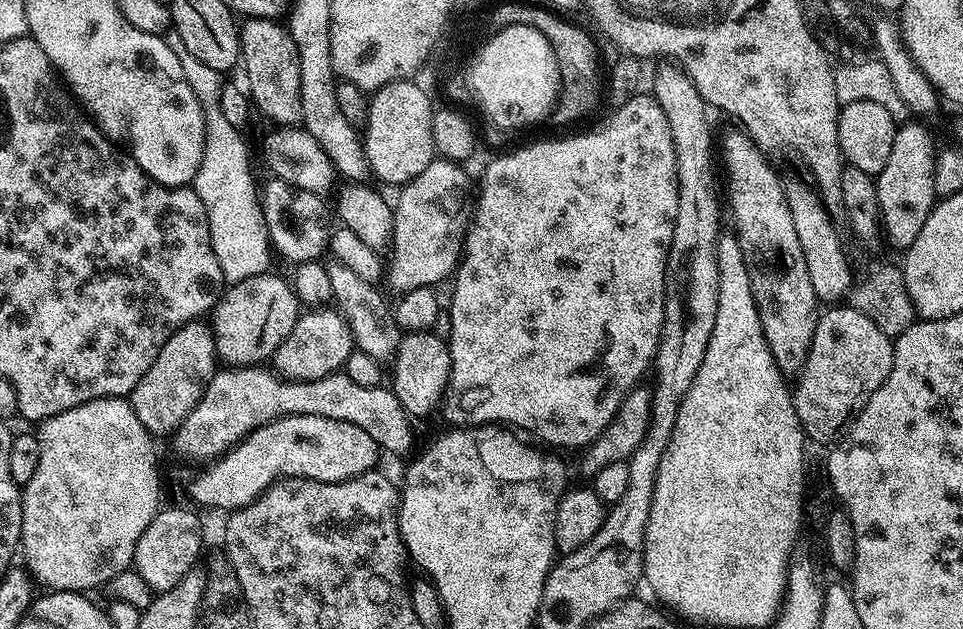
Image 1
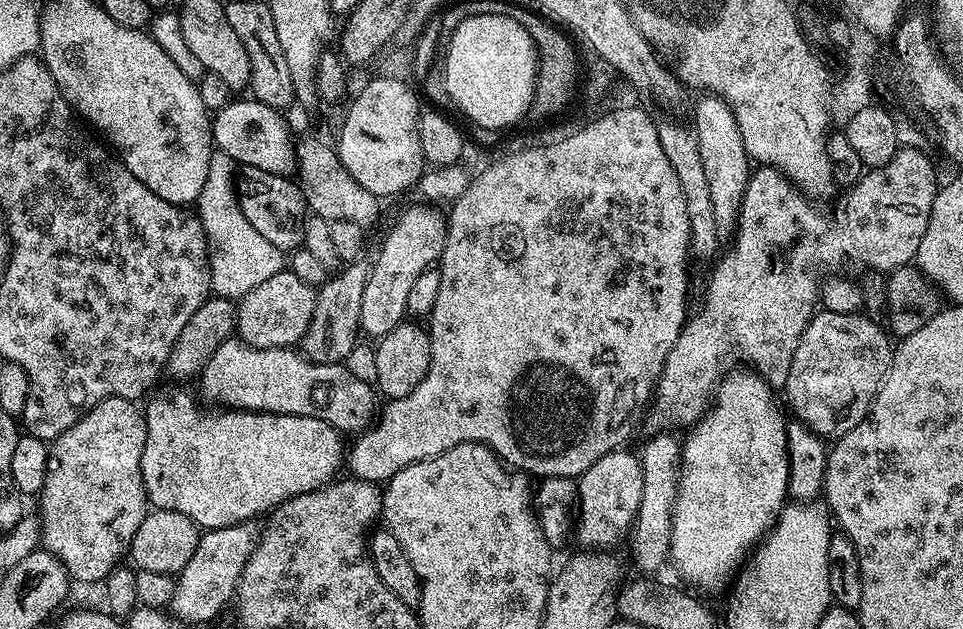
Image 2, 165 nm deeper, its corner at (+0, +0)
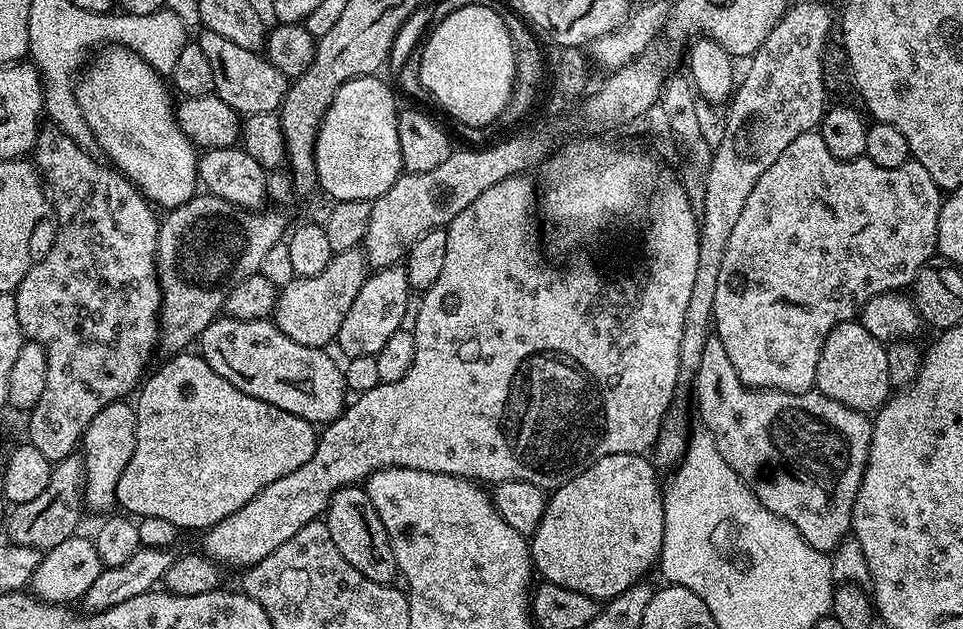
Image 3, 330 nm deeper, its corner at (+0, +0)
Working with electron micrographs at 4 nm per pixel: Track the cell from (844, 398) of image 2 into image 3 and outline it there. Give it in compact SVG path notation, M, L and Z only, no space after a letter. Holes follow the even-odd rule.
M858 322L832 328L818 358L814 388L826 398L834 398L834 402L842 402L865 414L879 409L890 395L887 347Z

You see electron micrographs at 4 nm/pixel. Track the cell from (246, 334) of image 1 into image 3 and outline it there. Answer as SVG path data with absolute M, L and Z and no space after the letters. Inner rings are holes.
M360 248L335 253L322 274L314 274L314 278L293 278L279 289L274 311L276 328L302 346L327 349L328 343L335 341L346 310L350 310L354 298L358 298L358 290L362 290L369 275L368 262Z

